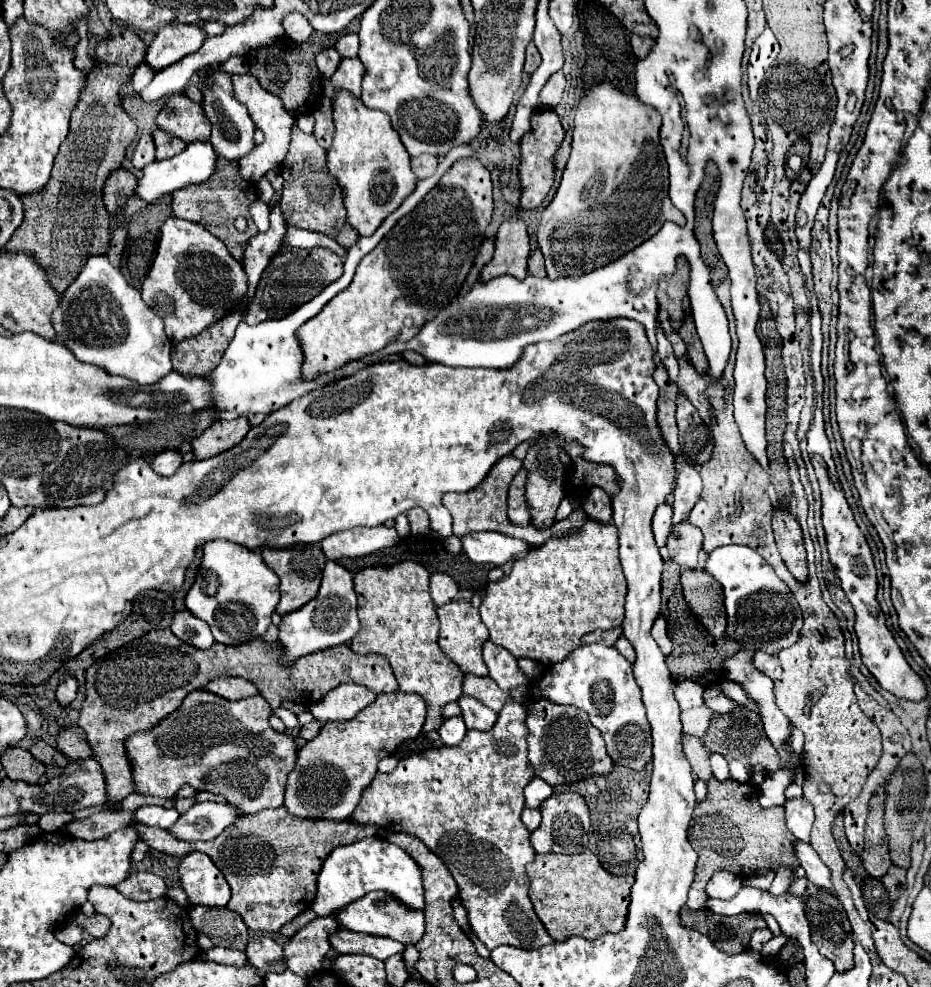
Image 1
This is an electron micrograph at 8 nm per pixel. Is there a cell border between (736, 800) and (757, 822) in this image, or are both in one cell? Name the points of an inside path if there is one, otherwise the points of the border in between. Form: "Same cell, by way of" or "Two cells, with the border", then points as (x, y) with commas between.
Same cell, by way of (746, 810)

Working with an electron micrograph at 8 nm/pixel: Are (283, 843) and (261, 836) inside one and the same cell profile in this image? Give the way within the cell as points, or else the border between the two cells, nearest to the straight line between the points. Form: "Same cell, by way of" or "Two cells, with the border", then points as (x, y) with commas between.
Same cell, by way of (272, 841)

